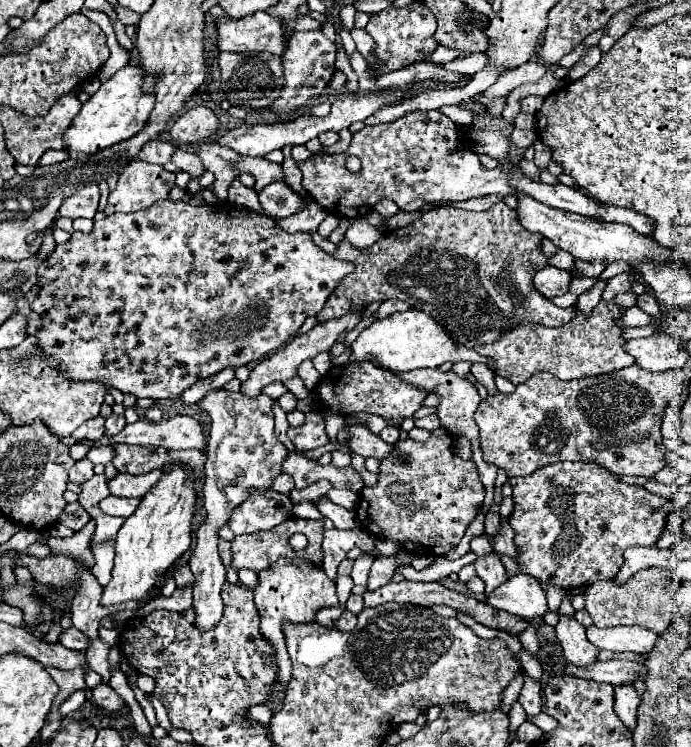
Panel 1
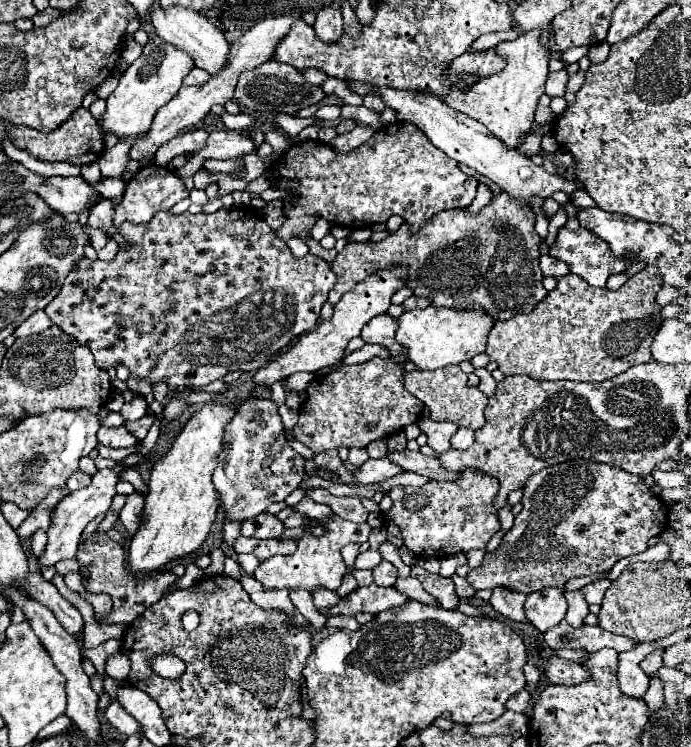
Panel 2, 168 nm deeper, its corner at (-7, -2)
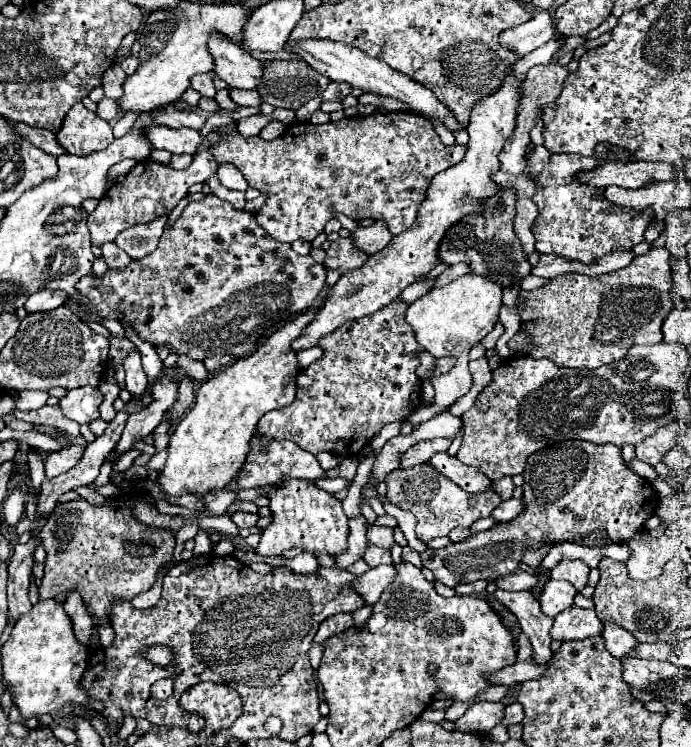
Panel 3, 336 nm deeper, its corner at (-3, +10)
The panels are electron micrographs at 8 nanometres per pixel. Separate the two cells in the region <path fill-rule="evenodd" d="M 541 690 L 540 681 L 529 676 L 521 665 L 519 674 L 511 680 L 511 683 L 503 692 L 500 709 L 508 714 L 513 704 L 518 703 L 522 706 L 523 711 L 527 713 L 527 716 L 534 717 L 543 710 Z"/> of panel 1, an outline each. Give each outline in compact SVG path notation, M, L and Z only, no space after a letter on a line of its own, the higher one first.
M521 665L521 670L519 670L519 674L511 680L511 683L507 688L505 688L505 692L503 692L502 701L500 703L500 709L508 714L514 703L518 700L519 692L521 692L521 688L523 686L523 676L525 676L525 670Z
M527 673L523 676L523 680L523 686L516 703L522 706L527 716L534 717L543 710L540 681L535 680L535 678L529 676Z

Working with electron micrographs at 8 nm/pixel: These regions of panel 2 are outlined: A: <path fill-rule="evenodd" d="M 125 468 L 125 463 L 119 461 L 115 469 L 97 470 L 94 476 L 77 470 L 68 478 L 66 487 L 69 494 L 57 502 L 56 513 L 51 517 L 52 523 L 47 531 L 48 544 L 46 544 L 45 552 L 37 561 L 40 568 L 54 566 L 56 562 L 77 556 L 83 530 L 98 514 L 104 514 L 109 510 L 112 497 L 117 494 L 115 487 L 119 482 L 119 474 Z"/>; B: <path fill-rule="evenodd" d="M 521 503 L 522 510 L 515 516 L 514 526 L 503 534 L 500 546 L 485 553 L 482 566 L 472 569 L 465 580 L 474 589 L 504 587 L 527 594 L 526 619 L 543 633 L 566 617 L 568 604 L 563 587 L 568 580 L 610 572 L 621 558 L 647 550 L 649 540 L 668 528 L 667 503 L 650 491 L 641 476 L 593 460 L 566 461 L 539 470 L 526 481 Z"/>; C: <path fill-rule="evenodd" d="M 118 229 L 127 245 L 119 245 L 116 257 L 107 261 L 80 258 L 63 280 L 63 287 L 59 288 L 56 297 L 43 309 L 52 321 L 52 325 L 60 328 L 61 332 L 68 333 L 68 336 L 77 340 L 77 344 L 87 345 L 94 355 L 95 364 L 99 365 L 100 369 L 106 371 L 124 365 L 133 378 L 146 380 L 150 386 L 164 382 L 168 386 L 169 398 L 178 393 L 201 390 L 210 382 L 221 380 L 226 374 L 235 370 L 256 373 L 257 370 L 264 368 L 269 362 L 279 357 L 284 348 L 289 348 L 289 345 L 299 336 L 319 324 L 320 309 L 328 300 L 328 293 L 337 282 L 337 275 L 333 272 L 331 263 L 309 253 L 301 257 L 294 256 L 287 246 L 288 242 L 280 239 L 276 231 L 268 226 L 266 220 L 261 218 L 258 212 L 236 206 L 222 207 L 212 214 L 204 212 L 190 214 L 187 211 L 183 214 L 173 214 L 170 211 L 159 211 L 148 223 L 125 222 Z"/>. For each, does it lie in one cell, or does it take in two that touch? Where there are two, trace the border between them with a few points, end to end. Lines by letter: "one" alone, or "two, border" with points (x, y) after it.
A: two, border (91, 476), (89, 484), (69, 493)
B: two, border (562, 588), (546, 586), (539, 590), (531, 591), (527, 595)
C: one

